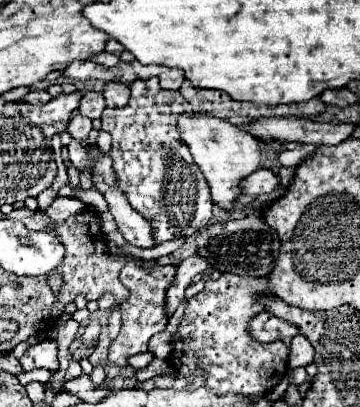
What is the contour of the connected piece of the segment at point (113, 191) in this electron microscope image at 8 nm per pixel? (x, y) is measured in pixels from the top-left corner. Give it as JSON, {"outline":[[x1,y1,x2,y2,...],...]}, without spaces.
{"outline":[[97,173,93,175,93,183,95,183,95,189,109,203,109,211,117,223,117,229,123,233,123,237,135,247,153,247,155,241,151,233,151,225,145,221,141,213,137,213,129,205,125,193,117,185,107,185,103,177]]}

